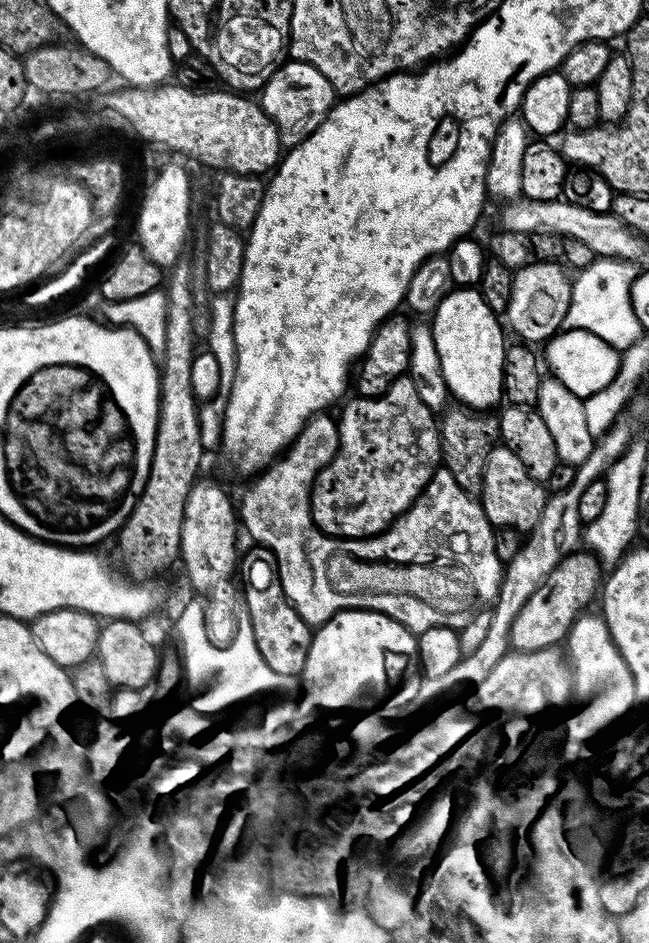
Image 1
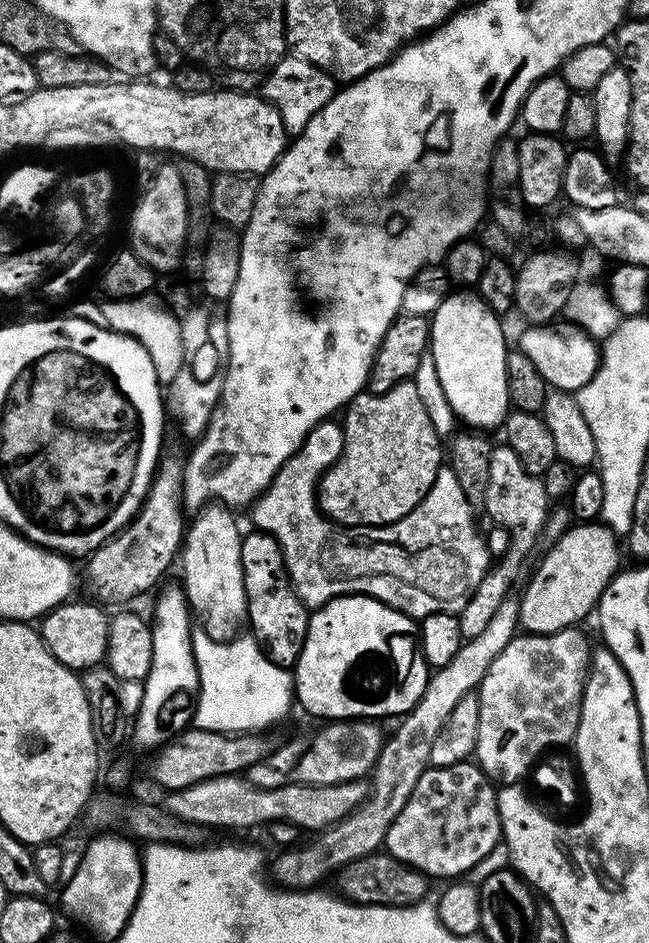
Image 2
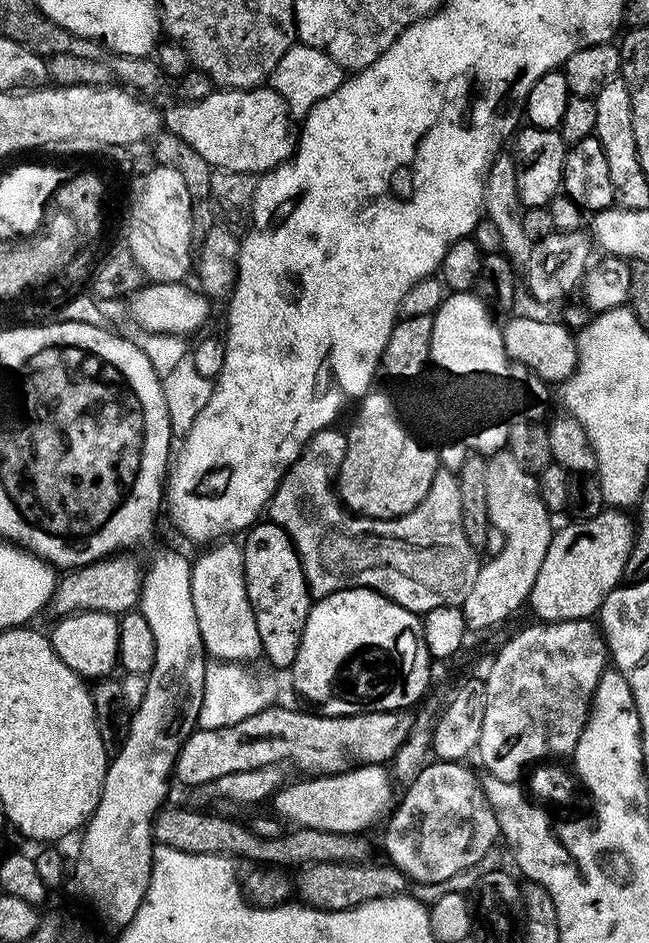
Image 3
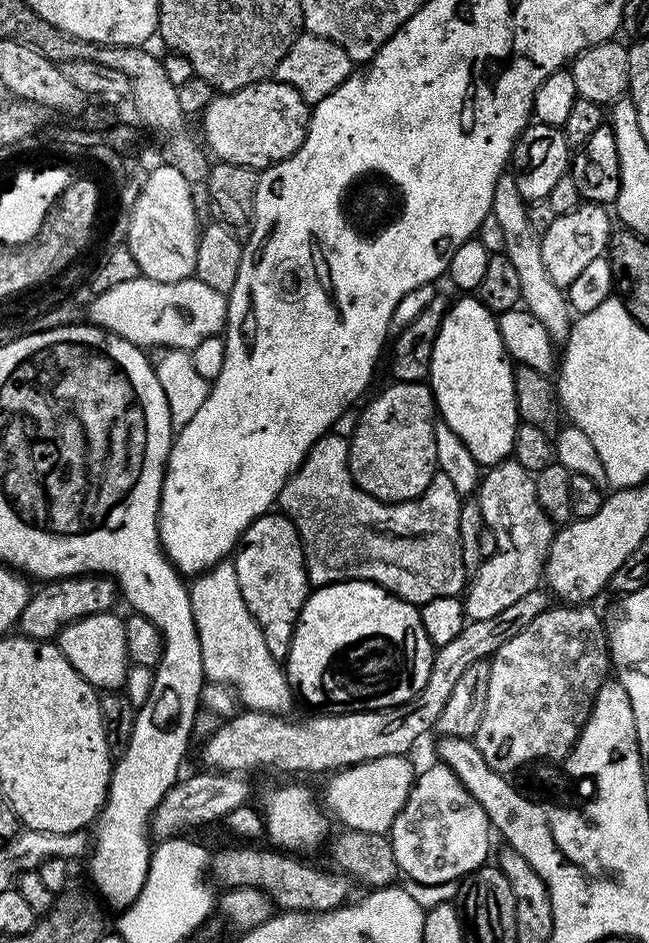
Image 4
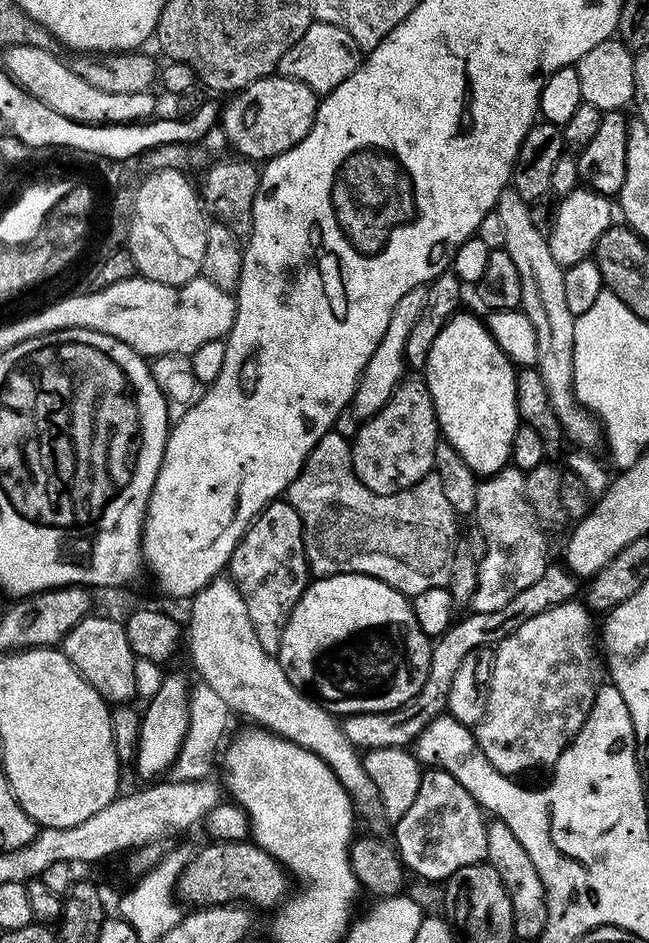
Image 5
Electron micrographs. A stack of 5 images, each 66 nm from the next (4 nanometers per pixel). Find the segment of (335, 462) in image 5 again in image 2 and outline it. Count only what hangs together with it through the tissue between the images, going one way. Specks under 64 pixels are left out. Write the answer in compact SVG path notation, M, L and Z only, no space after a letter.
M329 418L310 430L302 446L278 470L263 493L251 505L252 520L259 531L273 536L284 555L284 568L292 580L297 596L309 606L327 604L338 596L374 596L384 604L395 605L396 587L401 588L398 607L401 612L423 618L430 612L452 612L468 603L476 587L490 570L488 548L476 529L472 503L462 494L458 478L450 466L442 466L434 478L434 486L410 514L393 524L375 526L345 526L329 520L320 510L318 485L321 476L344 449L344 430L335 419Z

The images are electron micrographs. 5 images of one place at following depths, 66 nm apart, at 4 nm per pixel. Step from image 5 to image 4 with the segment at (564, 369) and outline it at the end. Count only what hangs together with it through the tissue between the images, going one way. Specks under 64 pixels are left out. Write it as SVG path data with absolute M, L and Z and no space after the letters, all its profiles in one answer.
M510 174L496 179L491 214L498 218L502 233L505 234L503 255L507 256L510 262L514 262L514 270L518 270L523 307L531 312L534 318L538 318L538 322L542 322L542 326L552 335L553 341L567 341L570 307L565 289L550 282L550 274L546 274L546 266L542 266L540 242L528 221L528 204L522 198L522 194L518 194L518 185Z

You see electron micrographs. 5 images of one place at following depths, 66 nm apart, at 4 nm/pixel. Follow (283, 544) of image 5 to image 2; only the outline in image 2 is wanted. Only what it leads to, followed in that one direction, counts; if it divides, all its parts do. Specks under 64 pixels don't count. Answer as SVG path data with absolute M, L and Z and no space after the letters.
M252 530L249 536L247 533L240 542L240 557L248 599L247 623L252 623L251 631L269 660L280 668L291 669L298 662L306 642L309 605L297 596L292 580L284 568L282 550L273 536L259 530Z

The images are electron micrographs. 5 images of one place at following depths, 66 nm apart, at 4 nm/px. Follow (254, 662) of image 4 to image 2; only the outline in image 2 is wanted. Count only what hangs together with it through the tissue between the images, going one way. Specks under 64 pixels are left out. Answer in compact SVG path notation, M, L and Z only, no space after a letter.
M212 506L201 511L197 515L201 516L193 524L191 521L187 525L182 541L182 555L178 560L178 564L184 567L182 587L191 611L199 619L200 616L204 619L203 630L212 639L221 642L231 641L237 635L236 627L245 623L248 614L240 557L242 531L228 512L231 511L224 506Z

